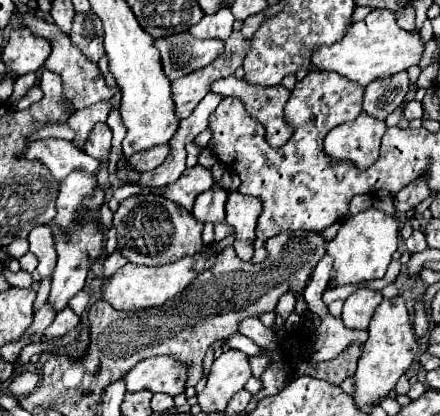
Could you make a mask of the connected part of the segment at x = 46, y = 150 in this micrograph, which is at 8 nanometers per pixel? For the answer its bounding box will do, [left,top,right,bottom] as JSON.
[19,139,99,181]

